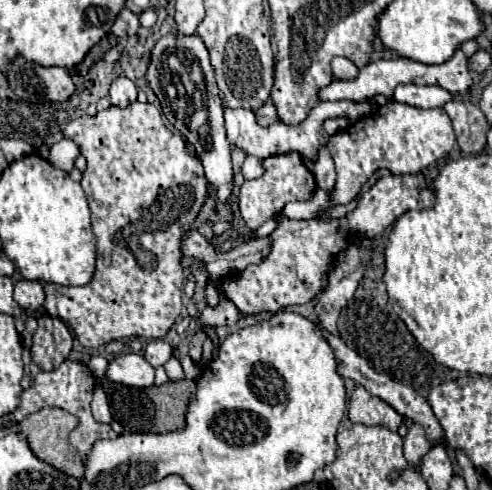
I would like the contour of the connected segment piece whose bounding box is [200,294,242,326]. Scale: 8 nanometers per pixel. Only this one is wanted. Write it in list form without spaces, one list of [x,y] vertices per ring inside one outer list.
[[[220,294],[220,304],[216,308],[210,308],[206,306],[204,312],[200,314],[200,320],[206,324],[206,326],[234,326],[238,320],[240,320],[240,312],[236,310],[236,306],[224,298]]]

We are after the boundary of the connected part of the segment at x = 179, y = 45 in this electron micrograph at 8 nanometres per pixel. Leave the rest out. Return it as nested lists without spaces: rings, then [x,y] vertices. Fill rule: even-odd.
[[[198,34],[162,36],[152,50],[152,58],[146,72],[146,84],[160,100],[160,106],[166,118],[196,148],[196,154],[204,164],[206,178],[216,188],[216,194],[220,196],[220,200],[230,202],[232,164],[230,164],[230,142],[226,138],[226,128],[222,118],[224,106],[218,96],[210,54],[202,38]]]

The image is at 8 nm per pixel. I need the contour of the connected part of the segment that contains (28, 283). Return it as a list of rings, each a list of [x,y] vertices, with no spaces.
[[[20,280],[14,286],[14,300],[24,310],[38,310],[44,304],[44,290],[40,282],[32,280]]]

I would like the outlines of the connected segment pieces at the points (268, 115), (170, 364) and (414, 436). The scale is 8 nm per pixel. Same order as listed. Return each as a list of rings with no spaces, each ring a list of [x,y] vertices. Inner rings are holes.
[[[272,100],[266,102],[264,106],[260,106],[260,108],[256,110],[256,122],[258,122],[260,126],[270,126],[270,124],[274,124],[276,120],[278,120],[278,114],[276,114],[276,106],[274,106]]]
[[[170,358],[168,362],[166,362],[166,374],[168,374],[168,378],[170,380],[180,380],[180,378],[184,378],[184,372],[182,372],[182,366],[180,366],[180,362],[178,362],[178,358]]]
[[[412,424],[408,428],[408,434],[404,438],[404,456],[408,460],[408,464],[412,466],[418,466],[420,464],[420,458],[432,448],[432,444],[426,440],[426,434],[424,434],[424,428],[418,426],[418,424]]]

